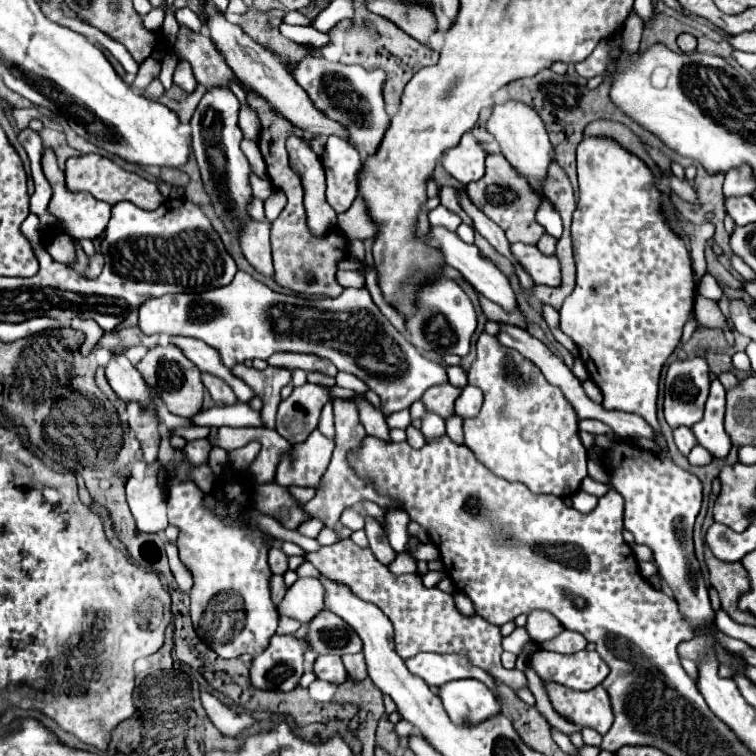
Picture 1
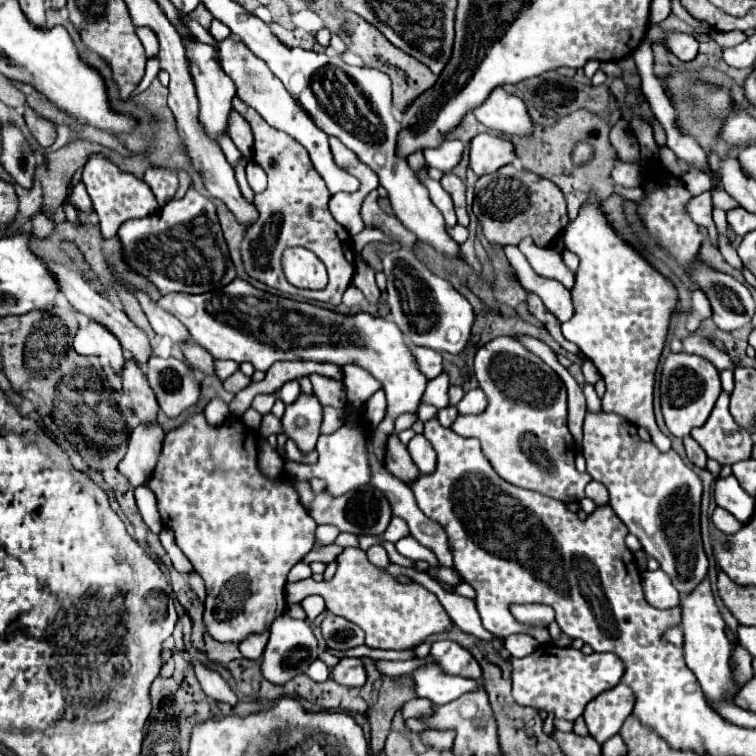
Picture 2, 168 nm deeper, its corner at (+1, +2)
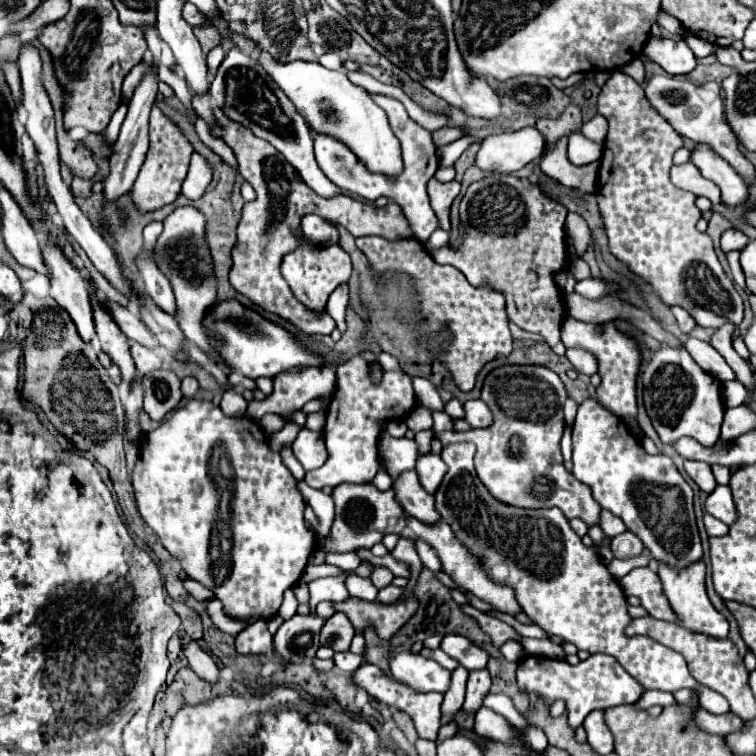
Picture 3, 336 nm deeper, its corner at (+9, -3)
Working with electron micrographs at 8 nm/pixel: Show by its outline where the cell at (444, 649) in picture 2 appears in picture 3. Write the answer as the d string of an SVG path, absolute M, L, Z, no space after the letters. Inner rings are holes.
M448 634L440 646L448 656L458 660L466 670L480 670L488 664L488 652L476 646L470 638L460 634Z

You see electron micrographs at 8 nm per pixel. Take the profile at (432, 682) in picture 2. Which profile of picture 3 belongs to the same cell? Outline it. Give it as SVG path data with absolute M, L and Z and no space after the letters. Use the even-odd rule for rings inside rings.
M410 650L398 652L390 658L390 674L414 688L416 692L444 694L450 686L450 672L446 668Z

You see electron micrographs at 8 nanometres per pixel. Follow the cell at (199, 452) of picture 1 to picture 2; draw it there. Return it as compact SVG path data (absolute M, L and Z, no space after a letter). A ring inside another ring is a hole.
M202 413L188 417L180 427L166 433L162 453L148 487L156 493L162 523L176 535L176 543L200 573L206 585L202 621L206 631L222 643L242 643L248 635L264 633L286 611L286 575L314 545L316 523L298 501L298 493L286 481L268 481L256 465L256 433L240 417L212 427Z

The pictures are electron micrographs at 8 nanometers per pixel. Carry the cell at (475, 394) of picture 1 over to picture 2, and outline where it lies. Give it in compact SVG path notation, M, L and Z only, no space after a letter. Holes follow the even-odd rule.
M480 387L470 389L470 391L462 397L462 401L456 405L456 409L458 409L460 415L466 415L466 413L478 415L478 413L482 413L482 411L486 409L486 397L484 397L484 391L482 391Z

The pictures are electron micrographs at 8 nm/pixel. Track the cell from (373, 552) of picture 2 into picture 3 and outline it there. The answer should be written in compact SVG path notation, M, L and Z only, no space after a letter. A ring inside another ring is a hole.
M374 568L374 572L372 572L372 582L374 582L374 586L376 588L384 588L384 586L388 586L390 582L392 582L392 572L390 570L386 570L386 568Z

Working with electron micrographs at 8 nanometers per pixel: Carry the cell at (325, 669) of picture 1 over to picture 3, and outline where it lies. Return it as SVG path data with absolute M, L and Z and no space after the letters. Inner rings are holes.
M362 664L356 674L354 674L354 682L358 688L366 690L370 696L374 696L376 700L384 702L386 706L390 708L396 708L396 710L402 710L406 712L412 722L416 724L416 730L418 730L418 736L424 738L424 740L432 740L436 742L438 738L438 730L440 730L440 718L442 718L442 712L440 712L440 704L442 704L442 694L438 692L428 692L428 694L422 694L422 692L416 692L416 690L410 690L410 686L394 680L390 674L386 674L384 670L380 670L378 666L374 664Z

